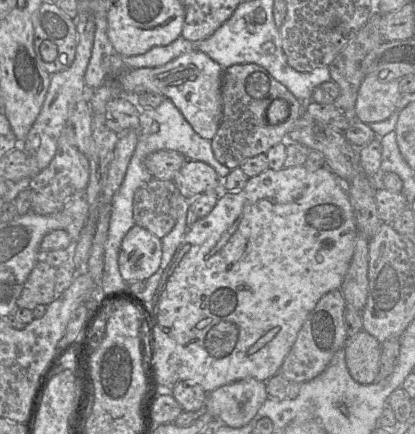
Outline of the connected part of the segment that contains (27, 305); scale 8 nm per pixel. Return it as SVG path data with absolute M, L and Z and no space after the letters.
M37 261L16 301L17 307L33 310L38 305L50 304L55 299L56 269L44 261Z

